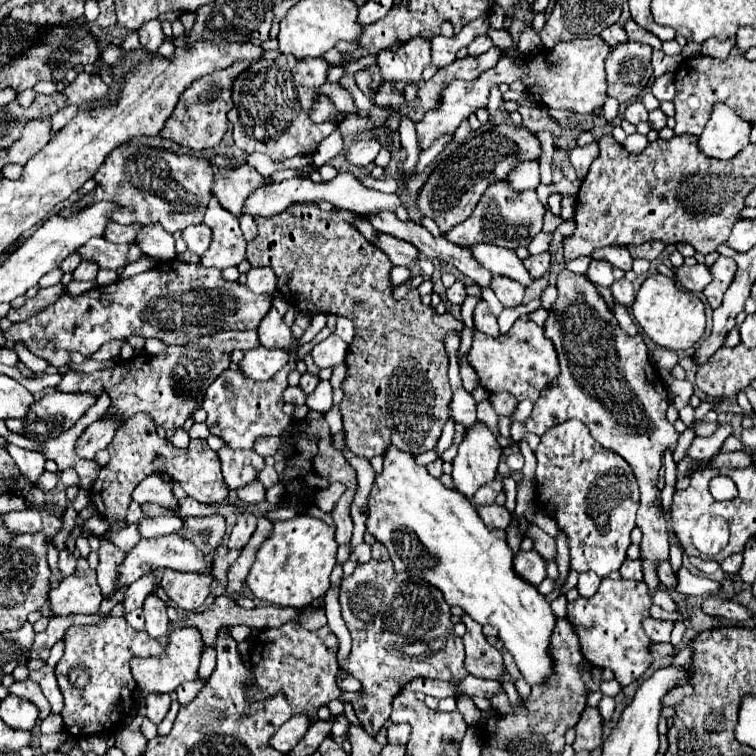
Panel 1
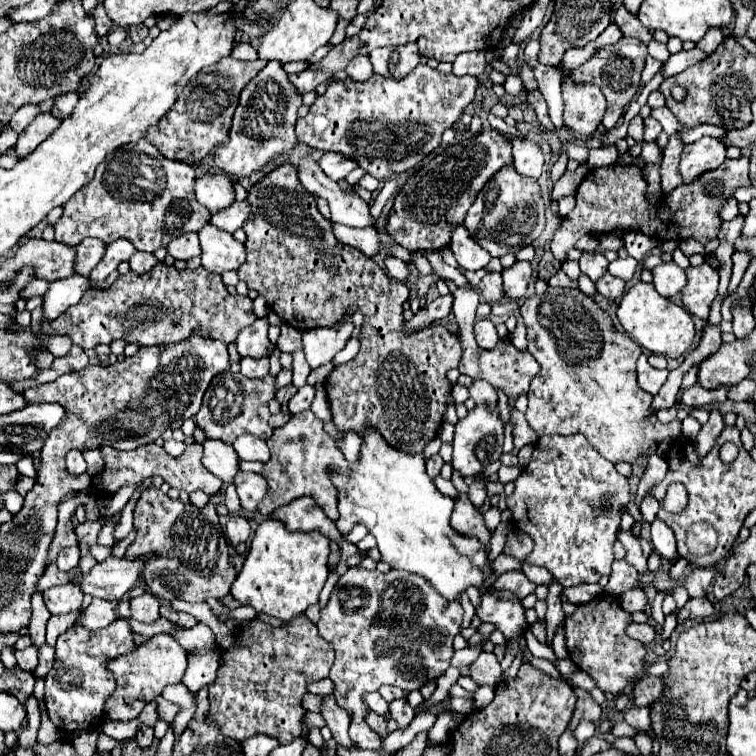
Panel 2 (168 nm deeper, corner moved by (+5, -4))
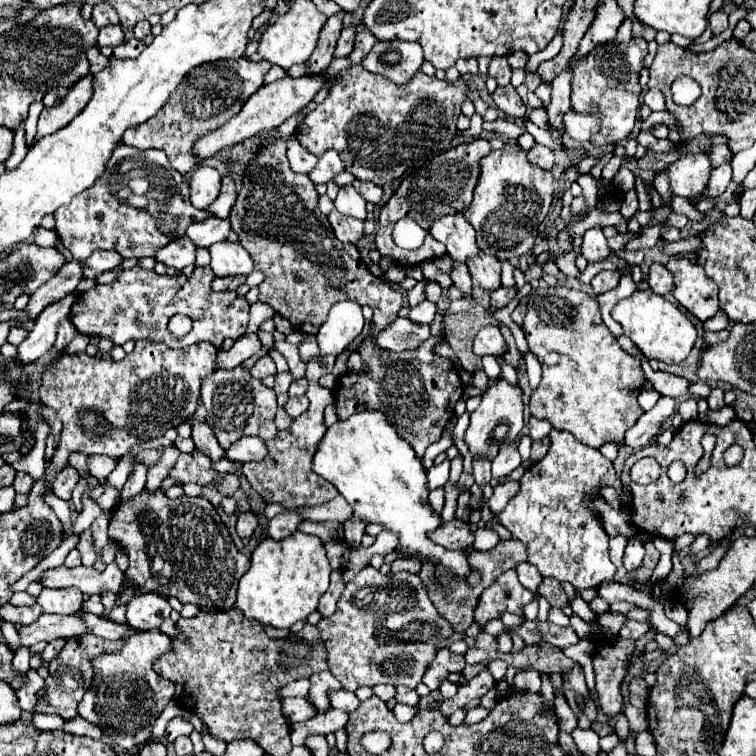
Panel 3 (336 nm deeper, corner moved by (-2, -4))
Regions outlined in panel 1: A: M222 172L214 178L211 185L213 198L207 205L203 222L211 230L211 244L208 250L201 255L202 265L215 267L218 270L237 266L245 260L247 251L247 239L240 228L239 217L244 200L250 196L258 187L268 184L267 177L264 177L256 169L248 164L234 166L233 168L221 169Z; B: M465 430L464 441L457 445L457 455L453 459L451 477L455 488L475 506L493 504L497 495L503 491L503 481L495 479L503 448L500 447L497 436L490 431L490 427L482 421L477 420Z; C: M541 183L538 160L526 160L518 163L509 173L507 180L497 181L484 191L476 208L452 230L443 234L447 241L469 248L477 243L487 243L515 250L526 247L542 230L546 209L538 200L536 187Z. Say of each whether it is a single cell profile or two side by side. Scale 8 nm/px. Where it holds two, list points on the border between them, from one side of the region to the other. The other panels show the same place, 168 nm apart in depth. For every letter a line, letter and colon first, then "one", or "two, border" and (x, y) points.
A: two, border (213, 198), (223, 208), (238, 217)
B: two, border (494, 479), (486, 482), (471, 497), (471, 500)
C: two, border (507, 180), (509, 185), (518, 191), (533, 190)

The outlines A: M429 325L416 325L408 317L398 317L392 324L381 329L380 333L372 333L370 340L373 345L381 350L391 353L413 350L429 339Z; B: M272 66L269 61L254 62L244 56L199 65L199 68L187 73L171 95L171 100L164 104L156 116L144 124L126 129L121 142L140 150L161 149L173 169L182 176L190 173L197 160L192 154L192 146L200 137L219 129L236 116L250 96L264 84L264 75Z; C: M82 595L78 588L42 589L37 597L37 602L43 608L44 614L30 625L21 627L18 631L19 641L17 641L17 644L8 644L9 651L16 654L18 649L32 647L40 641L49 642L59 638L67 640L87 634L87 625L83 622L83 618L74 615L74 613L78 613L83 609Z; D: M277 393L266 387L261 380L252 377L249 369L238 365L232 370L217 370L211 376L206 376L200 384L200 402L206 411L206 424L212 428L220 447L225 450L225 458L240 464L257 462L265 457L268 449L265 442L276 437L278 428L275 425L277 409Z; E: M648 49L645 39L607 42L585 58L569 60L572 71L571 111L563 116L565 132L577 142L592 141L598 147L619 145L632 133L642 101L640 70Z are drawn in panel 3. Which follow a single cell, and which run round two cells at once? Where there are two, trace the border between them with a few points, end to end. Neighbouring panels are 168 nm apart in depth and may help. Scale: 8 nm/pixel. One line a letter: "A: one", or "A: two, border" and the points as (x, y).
A: one
B: one
C: two, border (44, 613), (59, 614), (73, 614)
D: two, border (265, 441), (258, 436), (244, 435), (225, 450)
E: two, border (571, 110), (581, 113), (594, 112), (598, 116), (599, 128), (590, 138), (591, 140)

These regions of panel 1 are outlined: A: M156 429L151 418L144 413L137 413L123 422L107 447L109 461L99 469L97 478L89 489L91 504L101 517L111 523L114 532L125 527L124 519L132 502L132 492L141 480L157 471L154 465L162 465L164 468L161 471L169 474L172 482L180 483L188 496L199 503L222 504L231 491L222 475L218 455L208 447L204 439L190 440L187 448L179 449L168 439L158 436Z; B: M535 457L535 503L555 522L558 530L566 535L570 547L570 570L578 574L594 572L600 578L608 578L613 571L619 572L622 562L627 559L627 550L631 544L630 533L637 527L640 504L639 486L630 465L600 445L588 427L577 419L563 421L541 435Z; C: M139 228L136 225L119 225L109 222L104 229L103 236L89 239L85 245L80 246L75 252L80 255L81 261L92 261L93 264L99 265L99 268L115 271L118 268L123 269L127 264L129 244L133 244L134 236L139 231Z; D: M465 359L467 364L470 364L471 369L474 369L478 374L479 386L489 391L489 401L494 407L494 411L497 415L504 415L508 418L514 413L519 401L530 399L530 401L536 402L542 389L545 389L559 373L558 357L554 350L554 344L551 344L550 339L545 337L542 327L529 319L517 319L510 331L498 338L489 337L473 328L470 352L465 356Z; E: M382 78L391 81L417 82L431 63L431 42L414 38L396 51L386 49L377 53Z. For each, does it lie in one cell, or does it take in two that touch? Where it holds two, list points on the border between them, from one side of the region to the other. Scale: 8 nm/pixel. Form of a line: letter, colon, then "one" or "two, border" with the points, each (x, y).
A: one
B: one
C: two, border (102, 236), (110, 243), (128, 244)
D: two, border (490, 394), (506, 391), (519, 400)
E: one

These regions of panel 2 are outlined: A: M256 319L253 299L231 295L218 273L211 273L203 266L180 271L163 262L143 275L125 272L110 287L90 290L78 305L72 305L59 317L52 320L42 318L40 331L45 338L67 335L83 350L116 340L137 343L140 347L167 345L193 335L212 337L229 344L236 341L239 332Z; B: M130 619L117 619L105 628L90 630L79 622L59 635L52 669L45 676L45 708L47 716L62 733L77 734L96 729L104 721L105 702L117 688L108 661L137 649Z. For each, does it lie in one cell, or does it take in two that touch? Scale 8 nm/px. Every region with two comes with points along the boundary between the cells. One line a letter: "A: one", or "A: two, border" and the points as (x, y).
A: one
B: one

